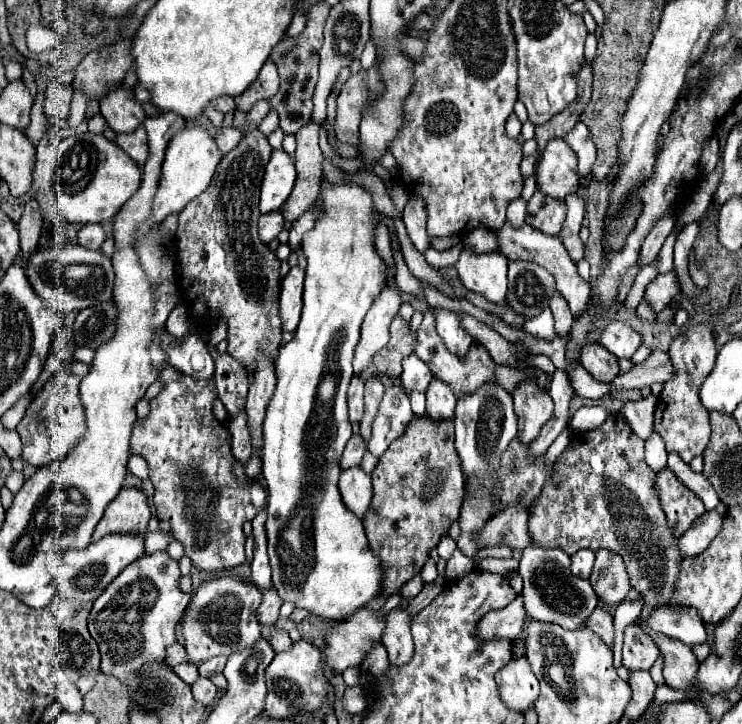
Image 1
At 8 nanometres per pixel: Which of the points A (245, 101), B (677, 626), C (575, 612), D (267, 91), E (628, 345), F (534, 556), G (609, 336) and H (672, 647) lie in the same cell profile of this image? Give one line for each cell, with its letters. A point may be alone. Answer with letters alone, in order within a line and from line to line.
A D
B
C F
E G
H

